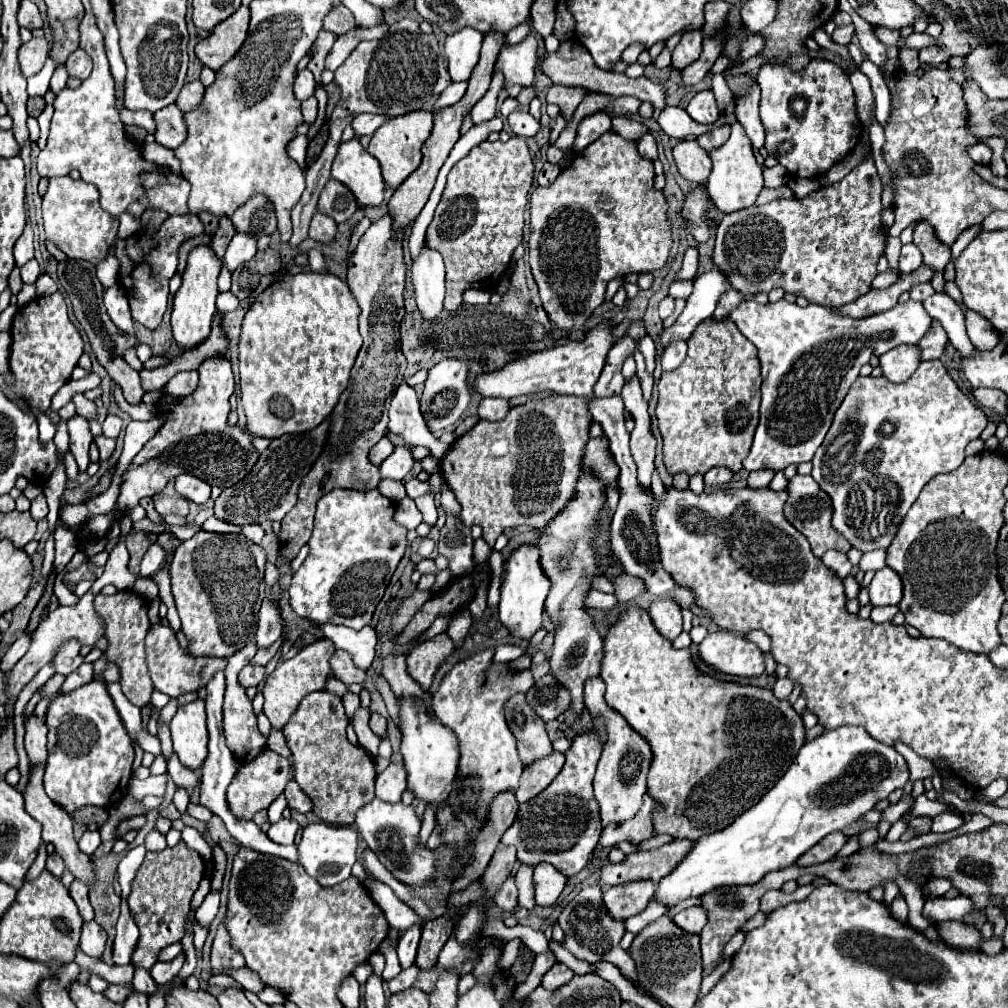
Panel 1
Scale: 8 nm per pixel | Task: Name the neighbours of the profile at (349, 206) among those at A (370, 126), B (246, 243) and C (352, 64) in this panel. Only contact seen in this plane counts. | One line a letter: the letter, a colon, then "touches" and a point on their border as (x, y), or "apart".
A: apart
B: apart
C: touches (320, 194)

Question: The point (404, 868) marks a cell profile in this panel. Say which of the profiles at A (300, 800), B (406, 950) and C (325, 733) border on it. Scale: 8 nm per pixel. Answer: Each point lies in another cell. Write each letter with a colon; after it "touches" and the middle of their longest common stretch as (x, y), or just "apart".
A: apart
B: apart
C: touches (360, 808)

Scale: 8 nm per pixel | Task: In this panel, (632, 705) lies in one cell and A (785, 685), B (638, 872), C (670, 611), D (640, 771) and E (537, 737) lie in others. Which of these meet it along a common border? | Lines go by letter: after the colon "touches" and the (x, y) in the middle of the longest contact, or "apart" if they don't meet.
A: touches (776, 697)
B: touches (684, 838)
C: touches (656, 627)
D: touches (632, 727)
E: apart

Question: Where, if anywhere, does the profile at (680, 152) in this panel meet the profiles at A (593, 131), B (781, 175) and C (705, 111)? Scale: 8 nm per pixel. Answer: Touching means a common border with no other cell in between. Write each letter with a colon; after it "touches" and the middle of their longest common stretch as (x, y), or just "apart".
A: apart
B: apart
C: apart

